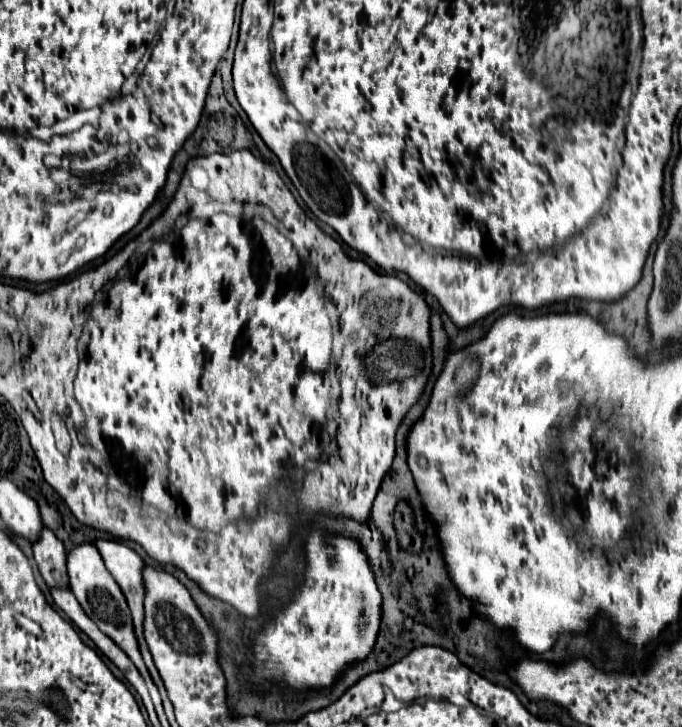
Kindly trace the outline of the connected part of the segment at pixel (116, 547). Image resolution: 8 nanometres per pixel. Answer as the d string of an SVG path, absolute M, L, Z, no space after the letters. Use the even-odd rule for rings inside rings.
M96 541L96 547L108 571L112 573L112 577L128 599L134 627L136 623L144 623L144 561L130 547L118 541Z

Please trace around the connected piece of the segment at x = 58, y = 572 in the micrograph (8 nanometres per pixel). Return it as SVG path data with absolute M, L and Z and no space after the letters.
M44 529L44 539L40 539L40 543L34 543L32 549L38 571L44 577L46 585L54 589L70 589L64 543L50 529Z

